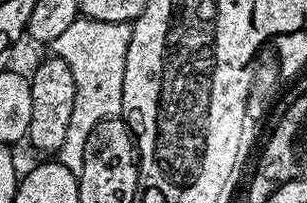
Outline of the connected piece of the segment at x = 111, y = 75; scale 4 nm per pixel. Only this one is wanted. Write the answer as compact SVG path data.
M78 17L63 33L63 37L56 44L56 54L65 59L71 65L73 80L75 81L75 109L71 113L71 125L67 129L67 141L59 152L60 162L67 165L74 173L80 173L83 169L83 153L87 145L87 137L95 125L104 119L112 119L122 114L121 98L123 97L123 73L127 61L127 45L131 41L132 26L128 23L104 23L94 19Z

